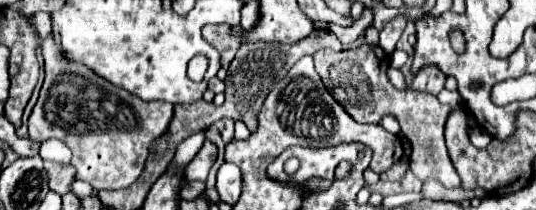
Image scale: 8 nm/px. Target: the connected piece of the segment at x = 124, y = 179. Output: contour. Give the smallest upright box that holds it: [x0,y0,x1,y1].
[28,37,174,189]

